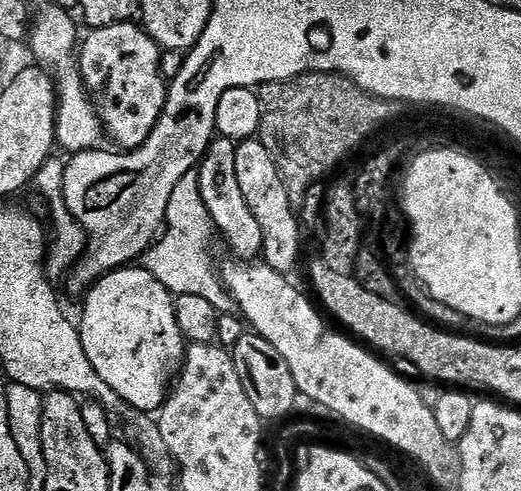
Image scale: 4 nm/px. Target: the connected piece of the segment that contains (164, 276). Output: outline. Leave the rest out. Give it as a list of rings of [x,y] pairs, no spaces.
[[[197,169],[188,172],[188,176],[180,179],[180,184],[172,188],[172,200],[168,200],[168,212],[158,235],[158,241],[142,255],[141,265],[169,290],[171,295],[200,296],[212,303],[212,308],[223,311],[225,302],[231,301],[230,291],[226,289],[223,275],[214,267],[214,238],[216,231],[214,221],[204,208],[204,200],[200,196],[200,180]]]

